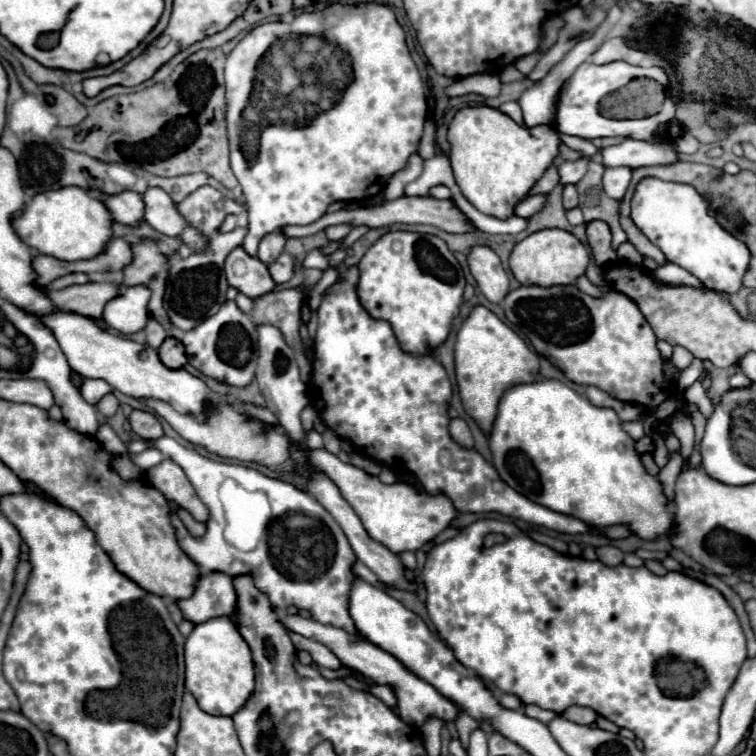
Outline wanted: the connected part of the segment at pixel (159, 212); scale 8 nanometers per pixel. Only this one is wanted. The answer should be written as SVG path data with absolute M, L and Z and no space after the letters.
M148 187L142 193L142 201L146 205L144 217L142 217L144 223L154 227L158 233L180 237L184 243L194 241L196 251L204 249L204 245L208 241L204 241L204 237L196 237L196 233L192 233L192 229L184 229L184 217L180 217L180 213L174 209L174 203L166 191L162 191L158 187Z

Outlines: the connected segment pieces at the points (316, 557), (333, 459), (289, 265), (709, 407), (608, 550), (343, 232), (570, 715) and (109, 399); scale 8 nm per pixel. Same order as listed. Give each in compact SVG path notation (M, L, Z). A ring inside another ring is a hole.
M166 435L156 439L154 445L158 449L162 449L162 453L166 457L180 463L186 477L194 485L198 497L210 509L206 533L200 539L196 539L188 531L184 531L184 525L180 523L178 515L170 513L170 523L176 531L180 549L200 569L228 573L230 577L250 575L254 585L264 595L268 595L270 603L276 605L276 609L288 609L290 605L294 605L298 609L308 609L314 621L344 629L346 633L350 633L358 639L364 639L360 635L358 627L354 625L354 619L348 613L350 591L352 591L352 583L356 581L356 575L352 573L356 555L354 555L344 531L340 529L340 525L314 497L310 497L306 491L298 489L296 485L292 485L288 481L268 477L252 467L208 459ZM228 477L236 479L246 491L264 491L272 505L272 517L274 517L276 525L272 527L270 535L260 541L256 551L250 551L250 553L238 551L236 547L228 545L228 541L224 539L224 529L228 525L228 519L226 519L224 505L220 501L220 485Z
M326 449L312 451L312 461L316 461L316 465L320 465L320 469L324 469L324 473L328 473L332 481L336 481L336 485L340 485L344 499L364 521L368 535L374 541L386 545L396 555L402 551L418 551L426 541L434 539L458 517L454 503L444 493L430 495L424 489L418 489L416 485L404 481L386 485L378 477L368 475L364 469L358 469L350 463L342 463L336 455L328 453Z
M282 253L274 263L268 265L268 271L276 283L286 283L294 275L294 267L296 267L294 257L288 253Z
M700 381L686 393L686 399L692 401L692 403L696 403L696 405L700 407L700 411L702 411L704 417L710 417L710 415L712 415L712 411L714 411L714 403L712 403L708 391L702 387Z
M606 545L606 547L600 547L600 549L598 549L598 559L600 559L604 565L620 565L622 559L624 559L624 553L622 553L618 547Z
M348 223L332 225L332 227L328 227L328 229L326 229L326 235L328 235L328 239L330 239L330 241L338 241L338 239L346 237L346 235L350 233L350 229L352 229L352 225L348 225Z
M568 707L564 713L562 713L568 721L576 721L580 725L592 725L598 717L598 713L594 709L588 709L588 707Z
M108 393L108 395L104 395L94 407L96 407L104 417L114 417L116 411L118 411L118 407L120 407L120 401L116 399L114 393Z

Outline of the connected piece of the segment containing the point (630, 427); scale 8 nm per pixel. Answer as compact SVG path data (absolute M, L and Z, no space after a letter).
M640 419L630 421L630 423L624 423L622 427L624 427L624 431L626 431L634 441L638 441L638 439L642 439L642 437L646 435L646 433L644 433L644 425L642 425Z

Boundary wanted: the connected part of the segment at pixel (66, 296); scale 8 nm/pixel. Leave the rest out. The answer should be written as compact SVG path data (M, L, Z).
M118 283L72 285L72 287L62 289L62 291L46 289L46 295L50 297L52 305L58 311L78 313L78 315L92 317L92 319L100 319L100 313L104 311L104 305L120 293L122 293L122 287Z

